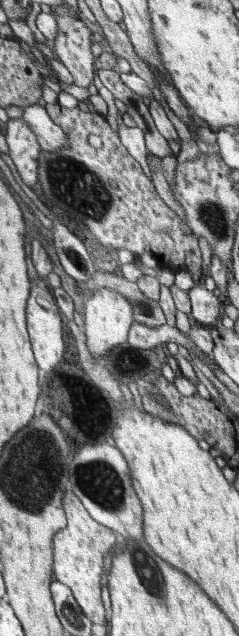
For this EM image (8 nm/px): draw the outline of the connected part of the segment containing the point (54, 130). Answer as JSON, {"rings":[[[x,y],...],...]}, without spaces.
{"rings":[[[32,103],[23,108],[20,118],[24,118],[32,130],[36,132],[42,149],[60,151],[69,145],[70,138],[49,114],[45,106]]]}

